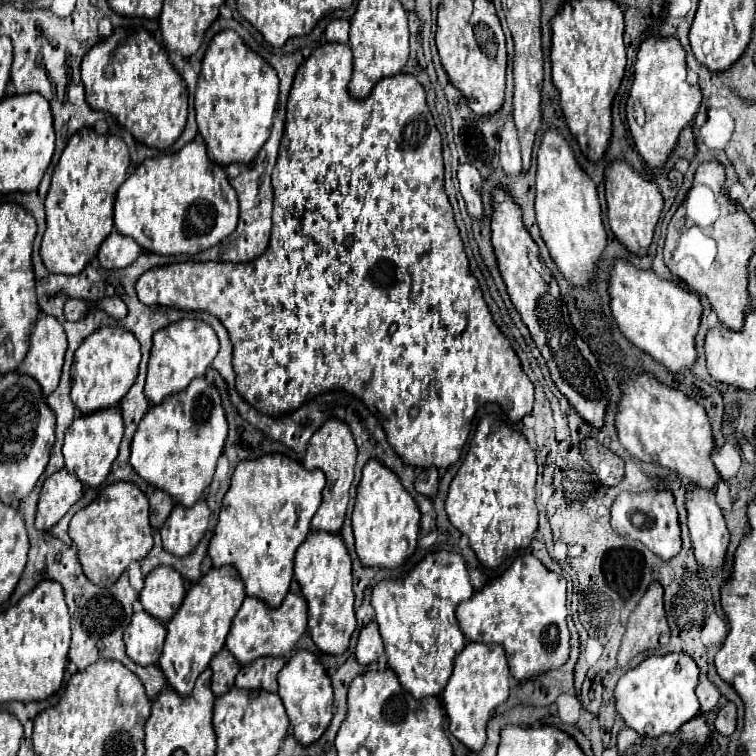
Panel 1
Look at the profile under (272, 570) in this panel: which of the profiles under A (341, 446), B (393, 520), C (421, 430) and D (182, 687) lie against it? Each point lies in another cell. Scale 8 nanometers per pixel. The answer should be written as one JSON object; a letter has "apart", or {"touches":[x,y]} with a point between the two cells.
{"A":{"touches":[322,490]},"B":"apart","C":"apart","D":{"touches":[237,572]}}

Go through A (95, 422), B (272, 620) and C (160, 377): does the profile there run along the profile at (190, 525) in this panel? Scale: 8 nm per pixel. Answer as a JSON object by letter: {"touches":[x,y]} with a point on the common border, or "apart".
{"A":"apart","B":"apart","C":"apart"}

